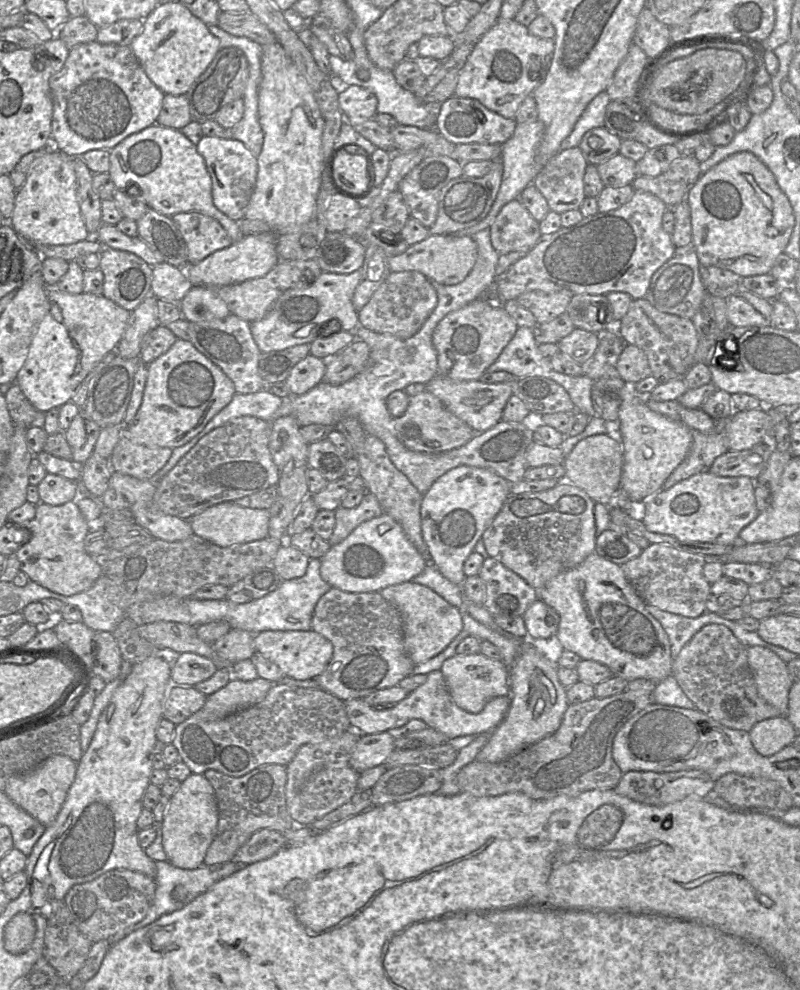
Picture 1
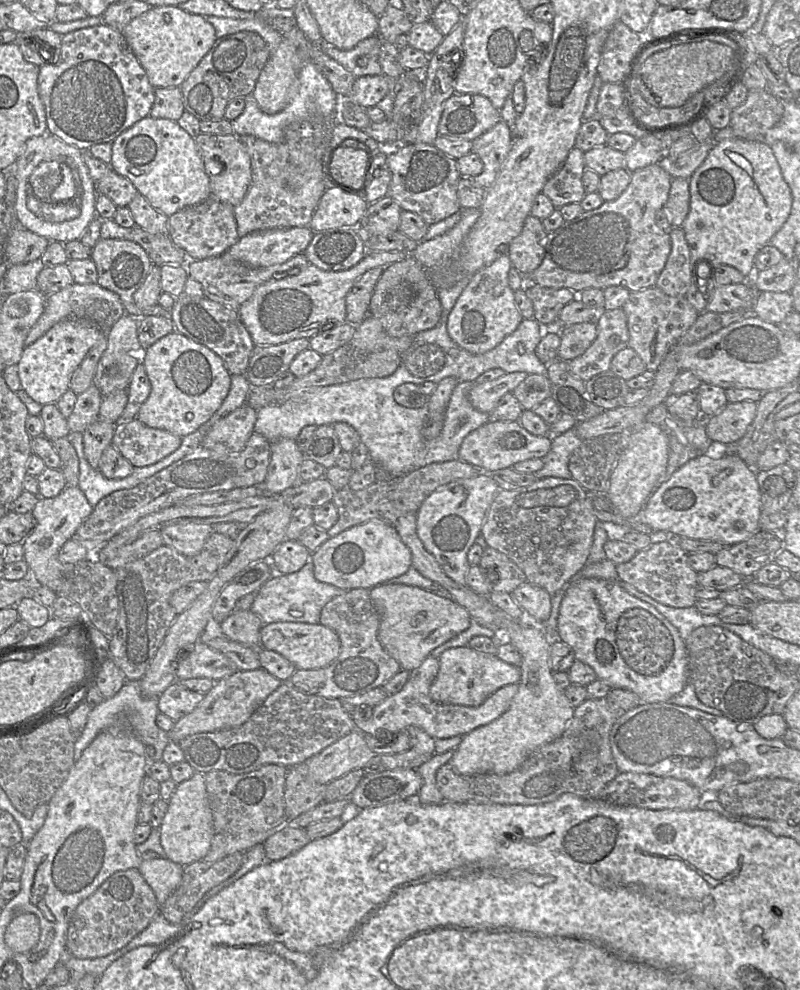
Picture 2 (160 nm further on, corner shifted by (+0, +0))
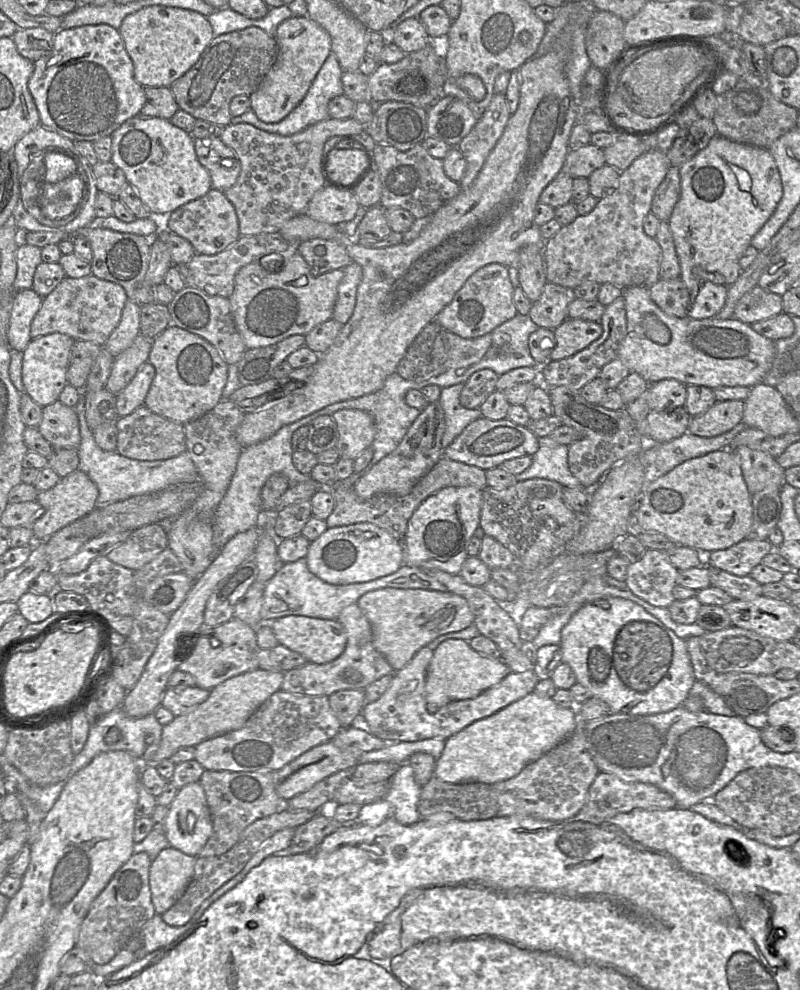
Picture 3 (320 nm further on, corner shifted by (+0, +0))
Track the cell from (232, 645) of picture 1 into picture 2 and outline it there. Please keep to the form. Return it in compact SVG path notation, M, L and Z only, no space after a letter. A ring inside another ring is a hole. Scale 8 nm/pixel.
M250 609L231 612L221 623L223 635L247 647L259 648L263 623Z

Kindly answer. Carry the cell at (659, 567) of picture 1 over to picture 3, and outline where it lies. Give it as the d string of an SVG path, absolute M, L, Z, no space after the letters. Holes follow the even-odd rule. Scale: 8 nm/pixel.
M646 549L642 558L628 565L626 584L636 596L653 606L668 608L674 601L673 588L677 585L678 569L672 565L665 551Z

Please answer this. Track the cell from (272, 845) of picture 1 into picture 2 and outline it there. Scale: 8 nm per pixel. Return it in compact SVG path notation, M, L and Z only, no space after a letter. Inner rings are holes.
M293 824L285 826L263 842L266 860L281 860L299 851L310 841L305 829Z

